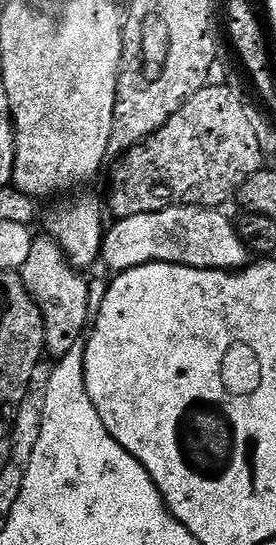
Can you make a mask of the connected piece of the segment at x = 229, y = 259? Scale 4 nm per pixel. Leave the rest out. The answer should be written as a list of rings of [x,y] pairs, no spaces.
[[[179,206],[152,214],[136,214],[132,218],[115,219],[102,237],[101,263],[111,268],[111,273],[127,272],[145,264],[183,264],[189,268],[216,268],[219,272],[241,270],[251,263],[252,253],[239,234],[235,221],[217,208],[188,208]]]

